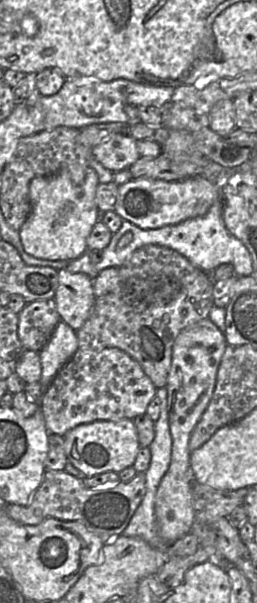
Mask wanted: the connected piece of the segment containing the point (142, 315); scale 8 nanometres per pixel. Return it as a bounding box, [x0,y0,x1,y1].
[76,245,214,388]

